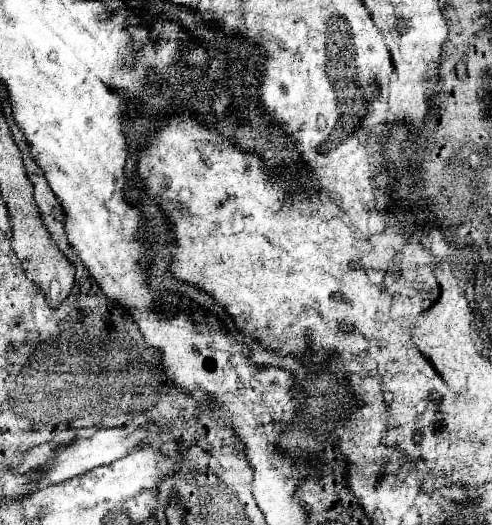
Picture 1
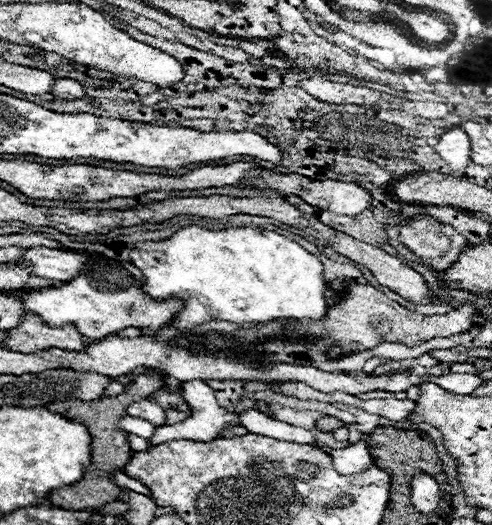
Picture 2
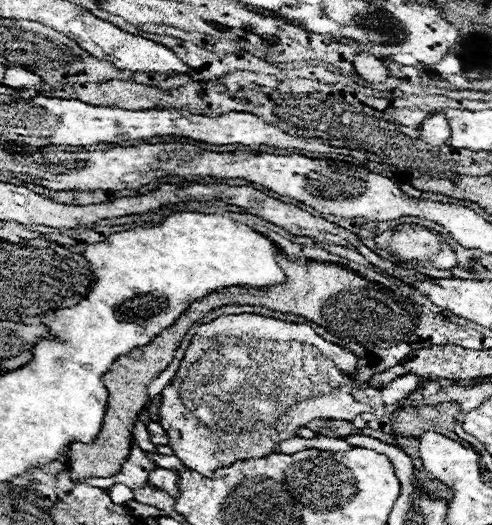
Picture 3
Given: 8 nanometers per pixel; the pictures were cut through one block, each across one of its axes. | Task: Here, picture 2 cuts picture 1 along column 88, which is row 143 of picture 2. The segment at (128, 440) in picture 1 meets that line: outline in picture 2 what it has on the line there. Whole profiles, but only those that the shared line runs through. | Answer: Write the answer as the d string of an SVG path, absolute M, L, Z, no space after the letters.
M462 128L446 130L438 138L438 144L434 146L434 150L442 160L446 160L446 164L452 170L462 170L470 162L470 138Z

